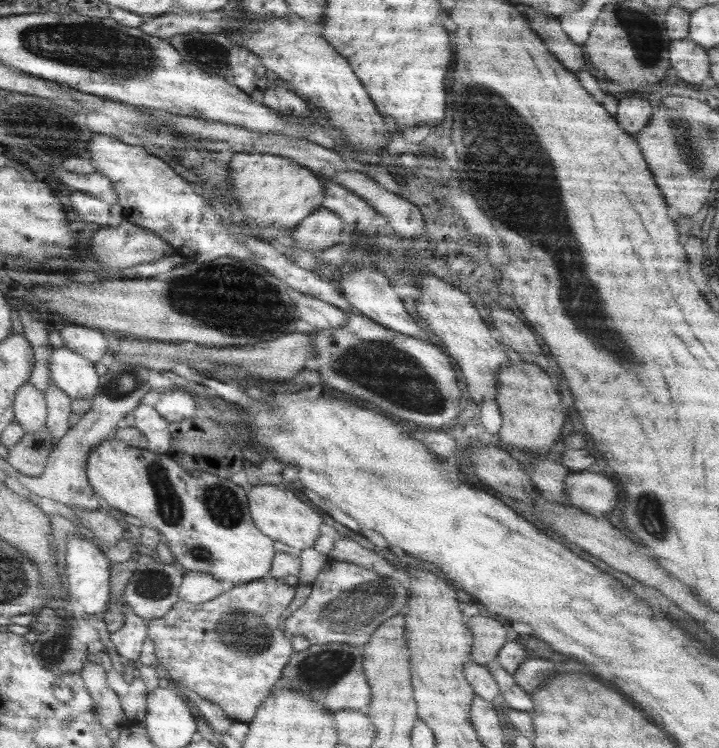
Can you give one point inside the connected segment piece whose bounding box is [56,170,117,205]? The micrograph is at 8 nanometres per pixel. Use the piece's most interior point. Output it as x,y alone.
95,184

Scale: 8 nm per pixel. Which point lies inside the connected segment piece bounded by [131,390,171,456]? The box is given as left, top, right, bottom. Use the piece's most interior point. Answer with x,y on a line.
148,422

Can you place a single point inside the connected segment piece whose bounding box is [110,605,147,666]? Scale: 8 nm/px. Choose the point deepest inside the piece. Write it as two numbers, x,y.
128,640

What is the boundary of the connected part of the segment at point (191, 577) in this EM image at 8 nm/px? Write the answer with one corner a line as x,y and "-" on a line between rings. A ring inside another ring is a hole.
185,571
179,586
179,601
192,605
202,604
222,594
225,591
224,586
226,585
212,578
210,574

